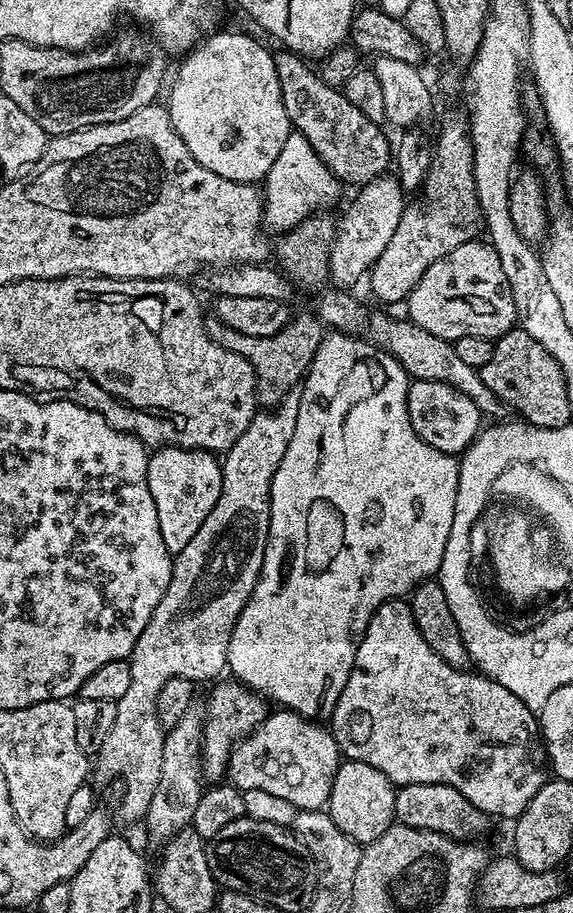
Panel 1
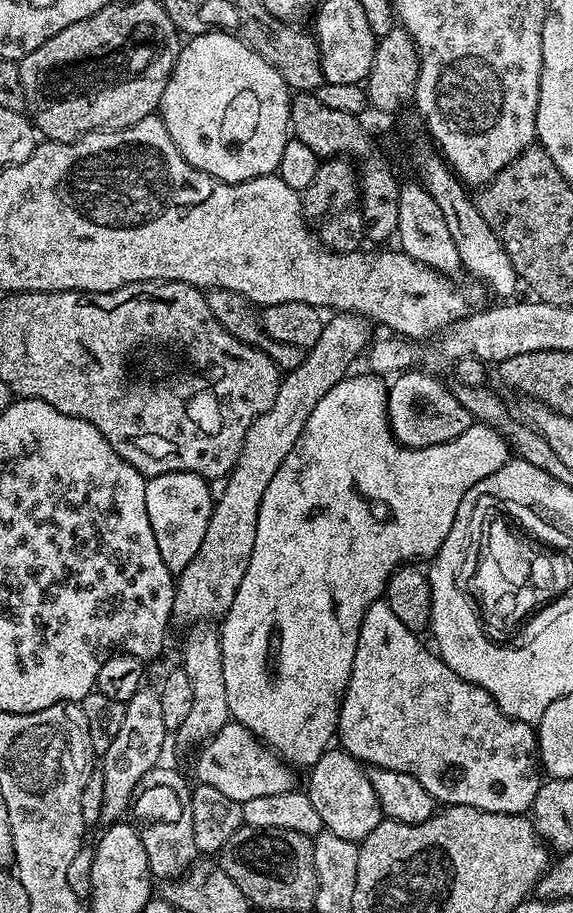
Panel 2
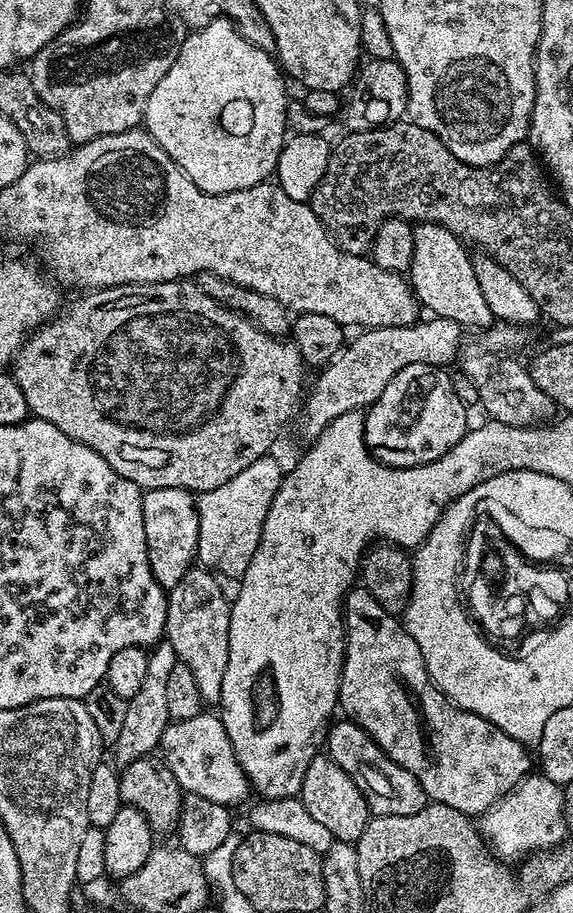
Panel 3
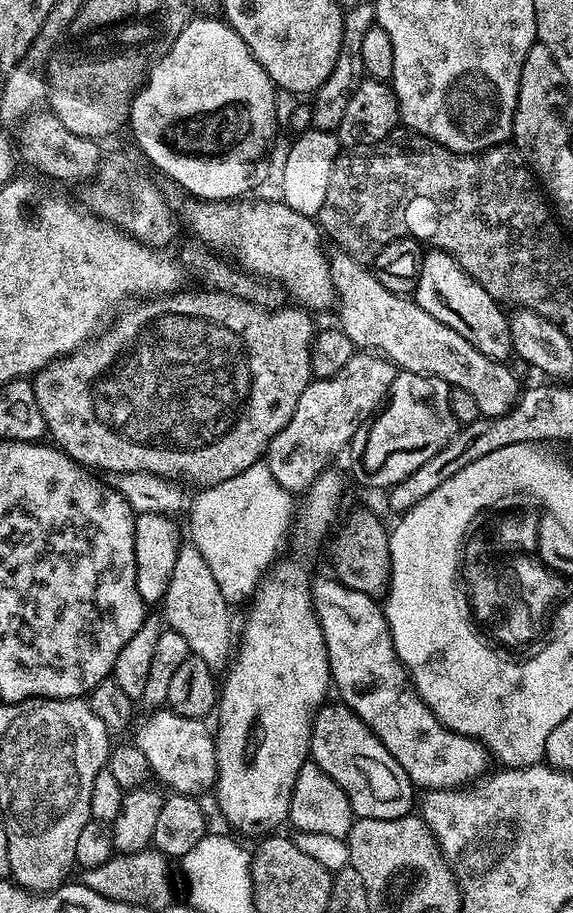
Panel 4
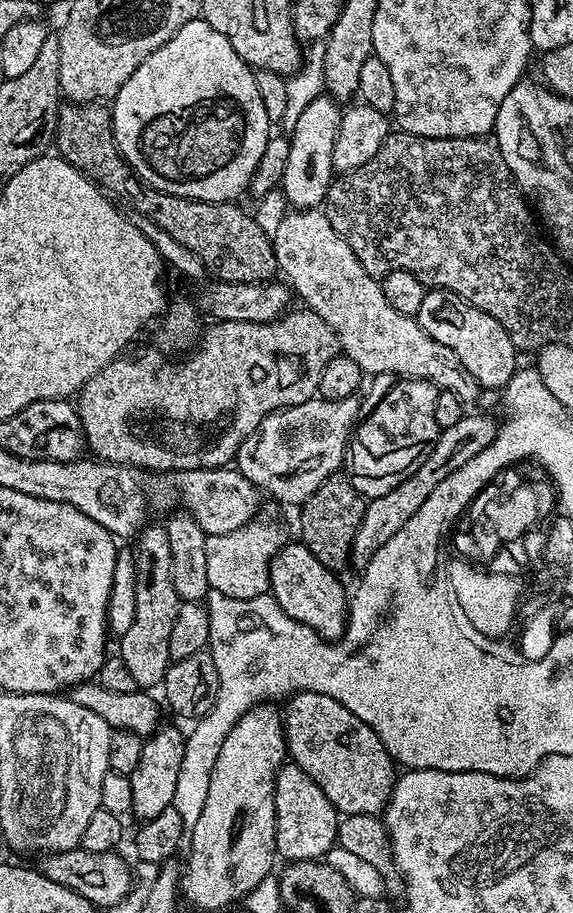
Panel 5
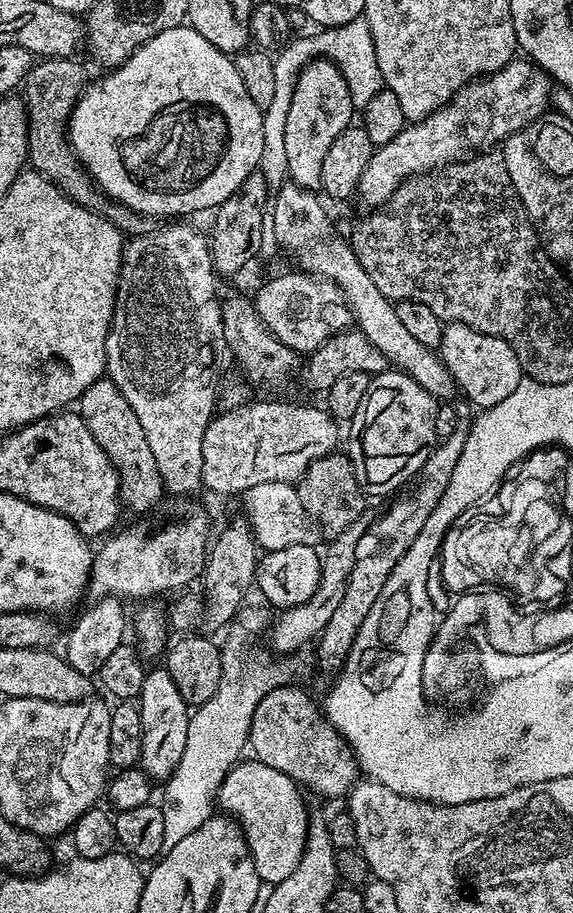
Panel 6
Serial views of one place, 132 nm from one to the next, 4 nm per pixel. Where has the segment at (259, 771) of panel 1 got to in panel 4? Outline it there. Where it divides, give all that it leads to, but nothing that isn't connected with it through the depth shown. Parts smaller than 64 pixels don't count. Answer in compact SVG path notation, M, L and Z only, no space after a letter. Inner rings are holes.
M170 710L149 712L152 713L137 726L134 742L146 754L151 775L157 776L161 785L169 784L176 794L200 794L203 788L211 789L216 782L216 742L207 723L182 718L182 714Z

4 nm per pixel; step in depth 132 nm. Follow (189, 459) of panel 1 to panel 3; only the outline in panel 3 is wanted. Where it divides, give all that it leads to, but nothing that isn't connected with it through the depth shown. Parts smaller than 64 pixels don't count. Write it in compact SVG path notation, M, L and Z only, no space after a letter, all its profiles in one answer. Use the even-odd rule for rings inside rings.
M149 488L142 498L142 523L146 525L146 546L150 570L164 589L178 586L197 563L199 516L197 497L185 488Z

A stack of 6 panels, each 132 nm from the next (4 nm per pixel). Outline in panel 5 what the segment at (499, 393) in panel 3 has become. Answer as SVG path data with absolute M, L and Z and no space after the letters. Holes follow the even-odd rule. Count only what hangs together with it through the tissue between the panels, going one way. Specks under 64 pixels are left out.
M292 210L289 211L289 216L284 216L280 220L280 225L277 226L276 232L271 233L272 249L276 251L276 267L282 273L284 272L283 279L290 285L291 291L297 297L300 296L305 300L307 307L311 311L316 312L320 317L327 322L333 330L336 331L339 347L342 349L343 355L354 358L354 362L358 362L358 366L365 374L375 374L381 376L382 374L390 373L392 376L409 376L412 380L428 380L430 383L435 384L437 389L445 392L453 392L458 394L461 400L471 402L475 398L476 392L478 393L478 385L476 379L466 371L460 364L460 360L454 354L454 350L450 350L450 346L442 346L442 342L434 342L434 338L430 338L430 334L426 334L426 330L422 330L422 326L413 317L407 316L404 313L399 313L390 306L390 302L383 296L381 288L381 281L377 277L371 276L366 269L358 262L358 258L350 250L350 246L345 240L339 236L334 230L334 226L330 226L327 215L320 210Z

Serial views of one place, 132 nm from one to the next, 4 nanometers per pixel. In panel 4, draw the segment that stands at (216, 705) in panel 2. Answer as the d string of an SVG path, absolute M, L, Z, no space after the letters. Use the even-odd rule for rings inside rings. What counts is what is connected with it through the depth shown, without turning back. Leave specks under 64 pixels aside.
M191 542L181 543L177 550L174 570L164 591L163 608L163 623L186 638L191 655L202 658L213 670L220 670L224 662L229 661L228 650L232 646L232 622L228 618L230 605L219 592L206 559Z

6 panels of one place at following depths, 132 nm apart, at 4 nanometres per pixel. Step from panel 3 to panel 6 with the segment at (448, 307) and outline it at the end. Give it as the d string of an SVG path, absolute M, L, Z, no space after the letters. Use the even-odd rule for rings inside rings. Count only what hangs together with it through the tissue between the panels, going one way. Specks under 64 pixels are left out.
M448 322L443 325L438 355L455 378L457 389L462 396L464 392L465 398L476 410L498 406L498 402L514 394L522 379L518 354L514 354L514 350L510 350L502 338L482 334L465 324Z

